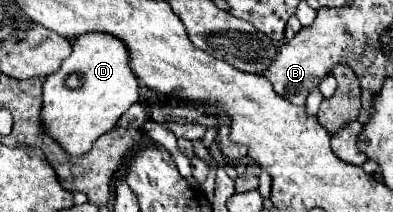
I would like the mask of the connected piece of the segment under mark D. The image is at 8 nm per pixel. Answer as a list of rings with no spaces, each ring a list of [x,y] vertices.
[[[85,33],[71,41],[73,51],[71,55],[61,63],[59,71],[45,77],[43,83],[43,109],[41,109],[41,121],[45,125],[45,131],[53,135],[65,147],[71,155],[83,155],[91,149],[91,145],[107,131],[111,131],[119,117],[139,101],[139,81],[133,75],[131,69],[131,57],[129,49],[123,41],[109,33]]]

